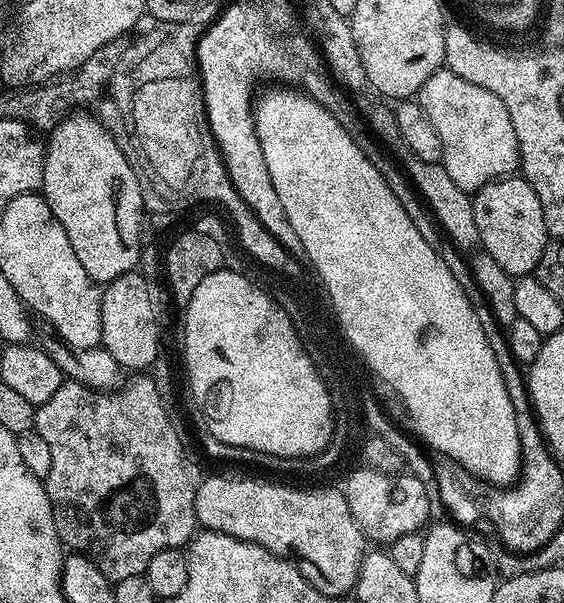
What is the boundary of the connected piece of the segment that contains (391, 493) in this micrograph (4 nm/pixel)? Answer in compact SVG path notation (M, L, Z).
M366 470L365 473L357 473L349 482L346 499L358 527L369 542L391 543L398 539L398 535L410 535L429 524L430 498L426 495L426 487L416 477Z

